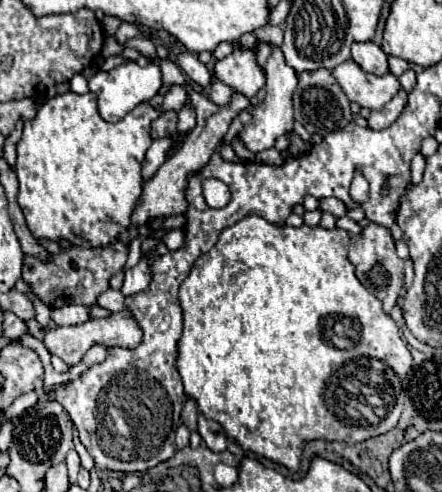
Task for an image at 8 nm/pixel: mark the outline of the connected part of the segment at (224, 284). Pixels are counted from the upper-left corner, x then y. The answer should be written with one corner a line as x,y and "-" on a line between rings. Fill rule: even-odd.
245,216
237,224
225,228
215,246
201,254
195,264
191,266
187,278
179,286
179,304
183,310
183,336
179,340
179,358
177,358
177,368
183,378
185,390
189,398
195,398
199,404
201,414
205,414
211,420
217,420
227,436
235,438
245,450
251,450
259,456
265,456
277,464
283,464
291,472
299,468
299,458
301,458
301,448
305,440
315,440
315,438
325,438
331,442
345,442
345,444
357,444
363,440
369,440
373,436
381,436
389,430
393,430
399,422
399,416
403,412
403,388
401,380
397,374
375,374
375,360
385,362
391,370
393,366
409,366
411,364
411,354
407,350
405,340
399,334
397,324
391,320
391,316
381,308
381,302
377,296
373,296
355,276
355,266
347,258
347,246
349,246
349,234
341,228
327,230
323,226
307,226
303,224
301,228
291,228
291,226
275,226
269,224
267,220
259,216
-
327,314
341,314
349,316
361,322
361,338
359,344
355,344
355,360
351,350
339,350
333,344
327,344
323,340
323,334
319,330
319,322

